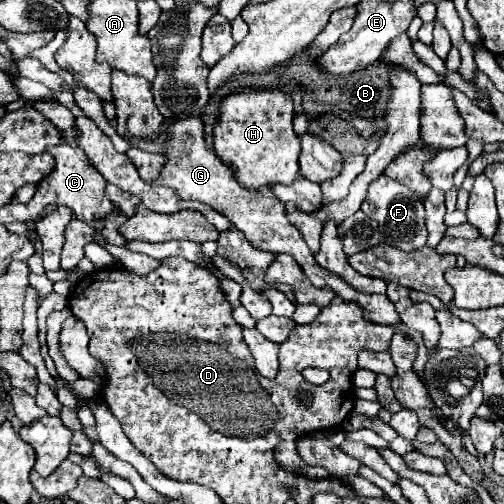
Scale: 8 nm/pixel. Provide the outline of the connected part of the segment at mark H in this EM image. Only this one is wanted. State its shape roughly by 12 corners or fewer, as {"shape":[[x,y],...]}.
{"shape":[[292,98],[220,100],[214,152],[248,190],[292,184]]}

